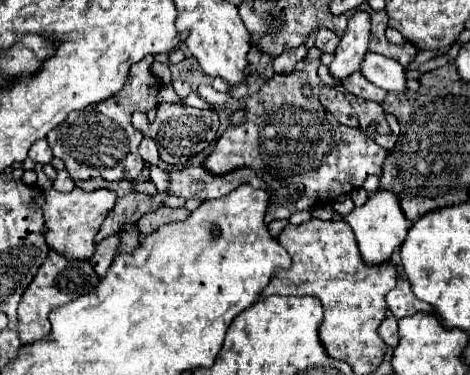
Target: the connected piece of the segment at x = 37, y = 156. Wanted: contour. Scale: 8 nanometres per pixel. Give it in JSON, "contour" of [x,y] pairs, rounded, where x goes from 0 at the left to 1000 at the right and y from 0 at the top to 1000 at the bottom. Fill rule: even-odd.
{"contour":[[[89,371],[89,376],[77,376],[68,392],[64,392],[64,413],[60,413],[72,435],[106,435],[111,429],[111,408],[106,408],[106,392],[102,392],[102,376]]]}

